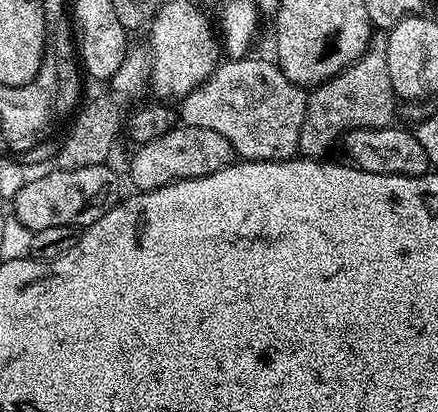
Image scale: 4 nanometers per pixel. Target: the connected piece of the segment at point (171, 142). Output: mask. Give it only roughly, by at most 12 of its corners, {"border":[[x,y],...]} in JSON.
{"border":[[189,124],[139,145],[133,189],[214,174],[234,160],[222,134]]}

